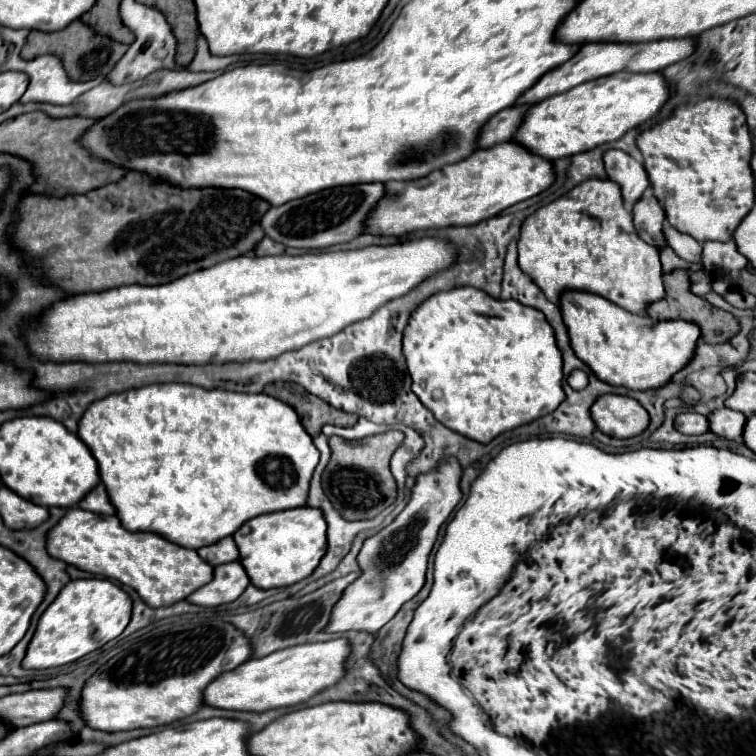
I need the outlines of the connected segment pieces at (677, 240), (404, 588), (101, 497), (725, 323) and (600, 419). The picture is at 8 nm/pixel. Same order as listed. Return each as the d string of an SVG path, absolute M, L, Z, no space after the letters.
M668 221L664 223L664 235L666 235L668 245L676 251L678 257L682 257L688 263L700 263L702 261L702 245L696 239L676 231L674 227L668 225Z
M452 457L440 463L438 473L420 475L412 489L412 499L406 509L388 527L364 541L358 553L362 575L346 587L342 599L334 605L328 623L330 633L342 633L350 629L376 633L396 615L396 611L408 599L412 599L420 591L420 587L424 585L428 555L436 541L438 529L462 497L458 487L460 475L462 469Z
M96 485L80 503L78 503L80 509L86 509L86 511L94 511L94 513L102 513L102 515L114 515L116 509L114 505L110 503L108 499L108 493L104 489L104 485Z
M678 269L678 271L666 273L664 275L664 285L666 285L666 297L648 307L648 315L652 319L656 319L656 321L670 321L670 319L692 321L692 323L696 323L700 327L700 331L702 331L700 339L704 343L726 343L740 331L740 323L732 313L716 309L708 301L704 301L702 297L696 297L696 295L690 293L690 281L688 281L688 273L686 271Z
M602 395L590 411L596 427L616 439L636 437L650 425L648 411L632 397Z

